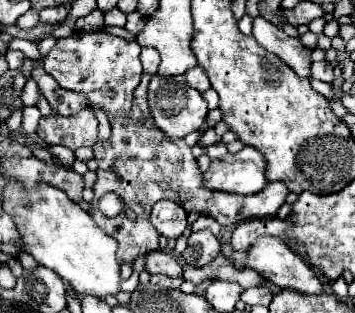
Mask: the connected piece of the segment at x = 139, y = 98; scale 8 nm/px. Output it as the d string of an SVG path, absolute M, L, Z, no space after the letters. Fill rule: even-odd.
M151 47L143 49L141 63L143 63L143 77L141 77L139 87L135 89L131 111L125 117L109 119L111 137L107 141L97 141L93 147L95 159L99 163L99 169L97 169L99 179L93 187L95 201L91 201L91 207L93 207L91 215L93 215L95 223L119 243L119 249L117 249L119 263L133 263L139 255L159 249L159 241L157 241L159 233L155 231L155 227L149 221L151 207L159 199L171 199L177 205L181 205L187 213L195 211L195 213L209 215L219 225L239 225L253 217L273 217L289 193L289 189L279 181L267 183L267 187L263 187L263 191L253 193L253 195L219 193L219 191L209 191L203 187L201 171L197 169L197 161L191 153L191 147L187 147L187 143L183 139L165 137L163 131L159 127L155 127L155 121L151 119L151 111L149 111L145 95L147 95L147 85L149 85L151 77L157 73L159 53ZM105 193L117 193L123 199L125 209L131 211L131 217L127 213L121 213L119 217L107 219L97 209L99 199Z

